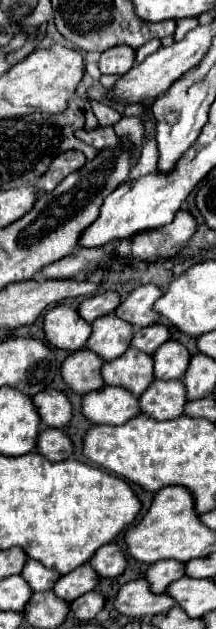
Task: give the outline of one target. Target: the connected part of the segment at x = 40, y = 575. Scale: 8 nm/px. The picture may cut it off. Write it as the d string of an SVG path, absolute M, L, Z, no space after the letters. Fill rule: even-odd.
M29 560L21 572L21 576L29 582L29 586L35 590L35 592L45 592L45 590L51 590L57 580L59 580L59 572L51 570L51 568L45 568L41 562L37 560Z

